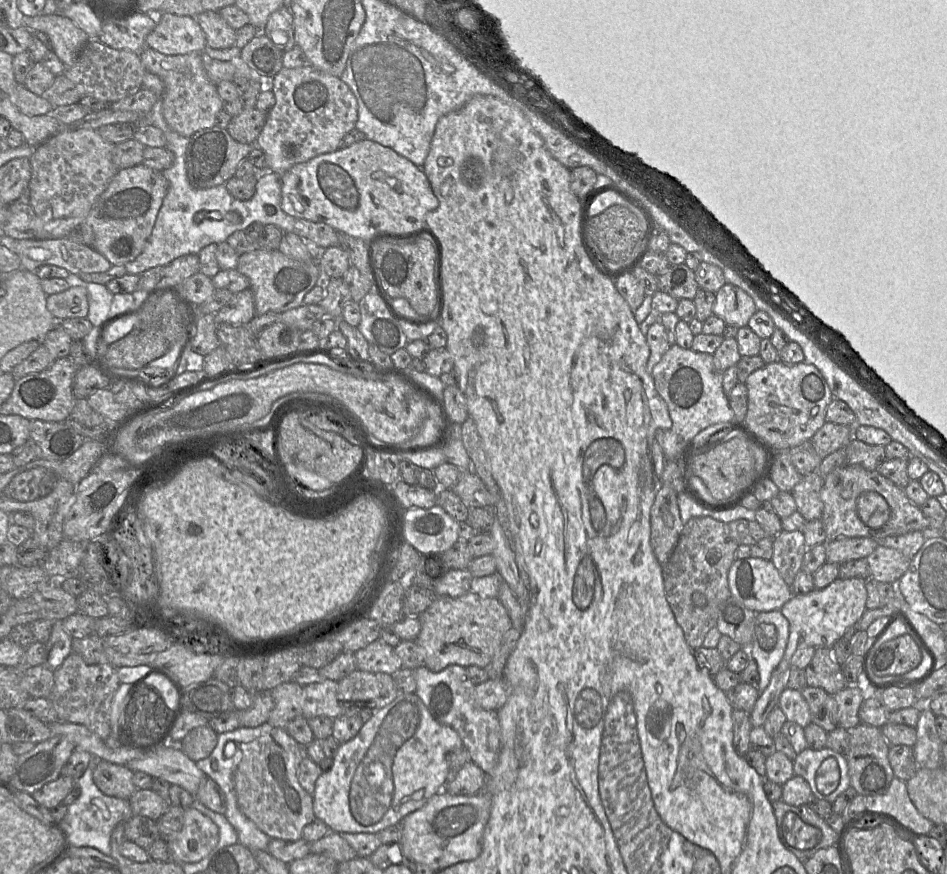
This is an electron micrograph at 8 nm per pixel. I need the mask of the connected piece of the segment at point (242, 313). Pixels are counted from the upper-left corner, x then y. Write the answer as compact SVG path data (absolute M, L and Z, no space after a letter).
M247 288L236 294L215 314L217 323L246 325L255 317L255 303L252 291Z

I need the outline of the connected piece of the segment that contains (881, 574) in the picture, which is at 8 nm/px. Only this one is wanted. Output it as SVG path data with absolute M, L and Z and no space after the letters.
M878 545L866 558L870 578L879 582L897 583L908 569L912 558L894 548Z

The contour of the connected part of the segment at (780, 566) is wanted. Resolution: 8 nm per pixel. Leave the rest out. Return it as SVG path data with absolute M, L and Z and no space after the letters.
M782 530L773 538L771 561L789 587L801 570L806 550L807 546L802 530Z

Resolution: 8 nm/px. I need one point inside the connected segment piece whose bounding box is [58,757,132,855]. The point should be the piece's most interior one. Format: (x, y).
(90, 819)

